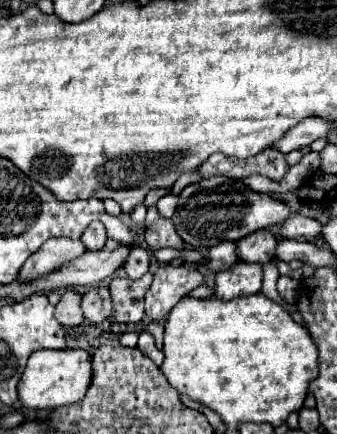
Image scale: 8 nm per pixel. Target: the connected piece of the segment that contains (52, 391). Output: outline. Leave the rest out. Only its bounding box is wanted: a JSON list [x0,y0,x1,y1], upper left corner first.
[18,350,92,410]

